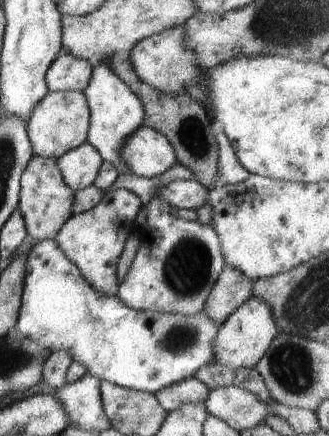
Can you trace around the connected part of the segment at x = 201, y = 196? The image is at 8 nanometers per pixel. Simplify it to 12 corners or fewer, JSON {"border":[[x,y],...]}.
{"border":[[172,180],[153,196],[170,206],[198,210],[209,189],[190,180]]}

